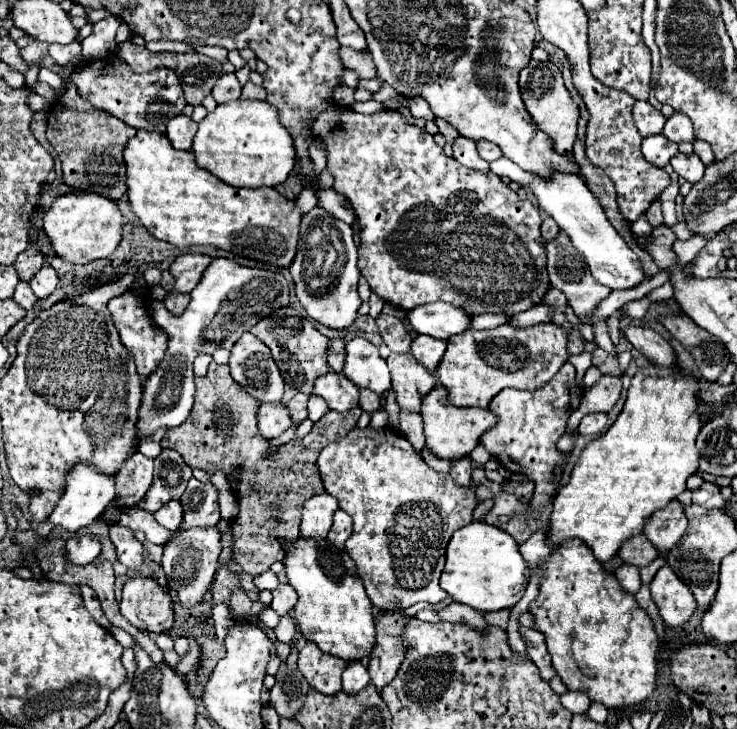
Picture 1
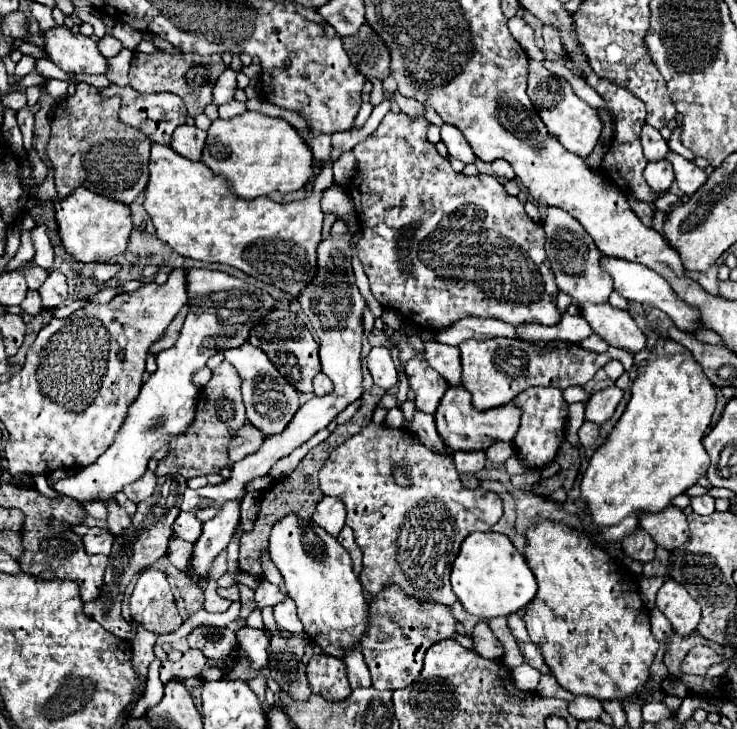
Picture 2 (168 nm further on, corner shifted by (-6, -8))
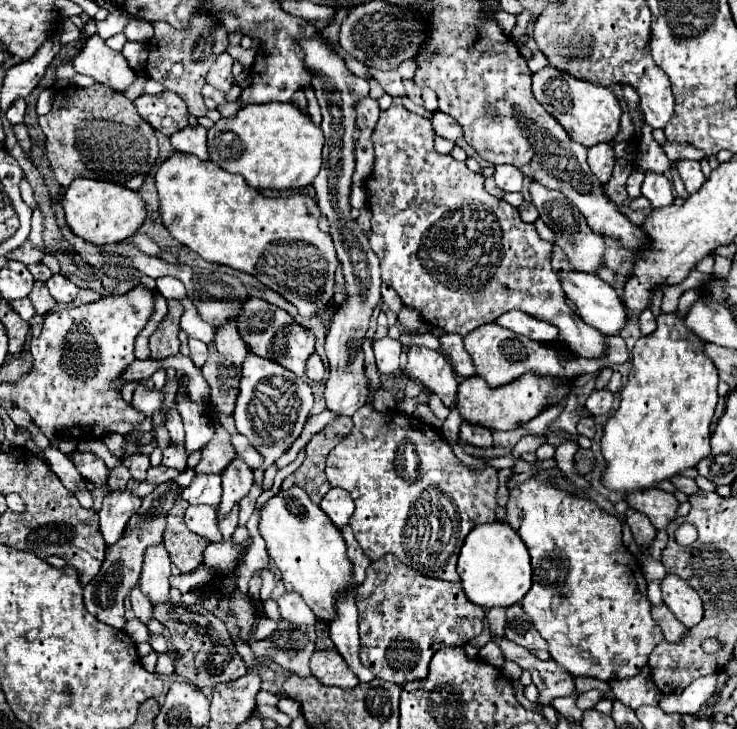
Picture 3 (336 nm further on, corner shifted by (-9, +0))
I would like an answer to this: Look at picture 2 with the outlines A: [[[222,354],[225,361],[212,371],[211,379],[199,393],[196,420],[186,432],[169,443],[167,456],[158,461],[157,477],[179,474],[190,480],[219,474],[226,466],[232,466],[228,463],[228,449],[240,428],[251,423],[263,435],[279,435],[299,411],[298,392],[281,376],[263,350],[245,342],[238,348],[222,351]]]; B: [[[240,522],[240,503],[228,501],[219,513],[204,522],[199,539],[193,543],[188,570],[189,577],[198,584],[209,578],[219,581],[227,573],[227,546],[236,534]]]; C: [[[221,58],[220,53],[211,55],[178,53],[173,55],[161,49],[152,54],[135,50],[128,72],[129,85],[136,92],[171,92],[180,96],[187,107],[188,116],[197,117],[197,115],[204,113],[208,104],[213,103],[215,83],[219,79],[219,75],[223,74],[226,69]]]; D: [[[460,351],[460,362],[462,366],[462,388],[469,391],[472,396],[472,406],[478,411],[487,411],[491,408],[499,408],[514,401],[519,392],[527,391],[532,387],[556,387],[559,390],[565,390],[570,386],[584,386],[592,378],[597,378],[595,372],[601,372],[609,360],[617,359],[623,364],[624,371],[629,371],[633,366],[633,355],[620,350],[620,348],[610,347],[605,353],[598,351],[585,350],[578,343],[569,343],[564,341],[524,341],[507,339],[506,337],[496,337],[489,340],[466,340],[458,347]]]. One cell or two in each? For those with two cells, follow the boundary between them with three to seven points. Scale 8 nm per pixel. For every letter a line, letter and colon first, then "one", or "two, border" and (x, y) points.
A: two, border (225, 361), (236, 370), (240, 378), (241, 399), (248, 422)
B: two, border (225, 551), (214, 560), (209, 577)
C: one
D: one

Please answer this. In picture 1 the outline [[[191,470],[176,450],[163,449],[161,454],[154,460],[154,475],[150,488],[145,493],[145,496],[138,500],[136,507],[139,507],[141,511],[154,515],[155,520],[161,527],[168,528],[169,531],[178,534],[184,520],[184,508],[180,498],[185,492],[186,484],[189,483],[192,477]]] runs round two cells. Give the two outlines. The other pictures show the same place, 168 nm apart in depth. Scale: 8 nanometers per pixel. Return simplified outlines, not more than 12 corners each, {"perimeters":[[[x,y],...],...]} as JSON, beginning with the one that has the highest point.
{"perimeters":[[[163,449],[136,507],[156,515],[180,500],[192,477],[176,450]],[[169,500],[154,518],[178,534],[184,520],[180,500]]]}

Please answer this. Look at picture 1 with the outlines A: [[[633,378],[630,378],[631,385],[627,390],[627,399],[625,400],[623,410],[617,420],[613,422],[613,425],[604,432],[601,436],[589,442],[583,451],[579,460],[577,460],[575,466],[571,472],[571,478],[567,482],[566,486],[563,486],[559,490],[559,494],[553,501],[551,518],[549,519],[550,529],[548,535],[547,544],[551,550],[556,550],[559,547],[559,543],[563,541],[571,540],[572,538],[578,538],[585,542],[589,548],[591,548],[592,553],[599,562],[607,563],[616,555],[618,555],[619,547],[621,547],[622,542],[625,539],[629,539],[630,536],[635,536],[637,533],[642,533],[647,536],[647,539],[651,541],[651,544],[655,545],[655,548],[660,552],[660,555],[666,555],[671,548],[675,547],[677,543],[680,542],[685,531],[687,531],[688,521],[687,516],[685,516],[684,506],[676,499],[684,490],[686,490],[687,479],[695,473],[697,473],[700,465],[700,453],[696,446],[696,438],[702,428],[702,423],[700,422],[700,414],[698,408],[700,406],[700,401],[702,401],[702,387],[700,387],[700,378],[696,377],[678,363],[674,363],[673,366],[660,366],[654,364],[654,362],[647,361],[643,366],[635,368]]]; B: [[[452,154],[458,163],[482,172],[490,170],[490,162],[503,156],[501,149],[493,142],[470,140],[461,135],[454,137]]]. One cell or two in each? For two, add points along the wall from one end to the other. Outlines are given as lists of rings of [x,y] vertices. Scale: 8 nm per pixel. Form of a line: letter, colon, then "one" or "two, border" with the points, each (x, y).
A: two, border (675, 499), (657, 509), (644, 522), (642, 532)
B: two, border (476, 141), (478, 153), (489, 162)

